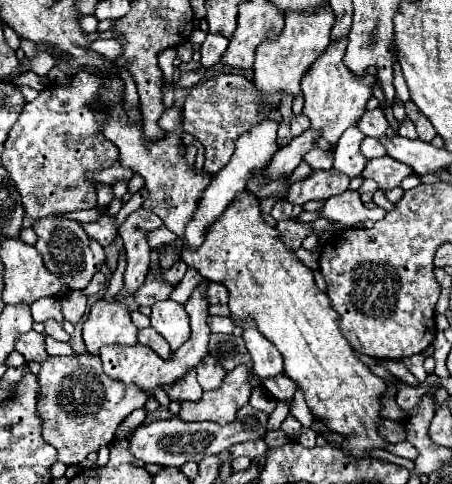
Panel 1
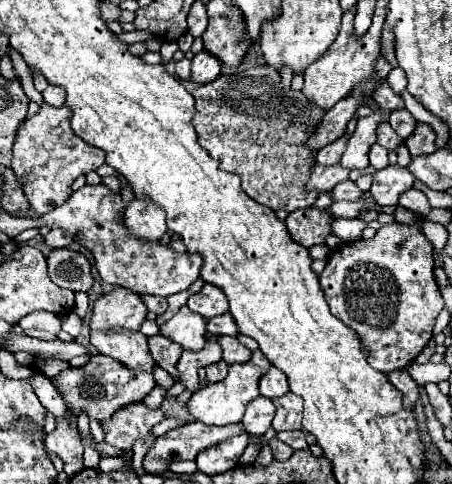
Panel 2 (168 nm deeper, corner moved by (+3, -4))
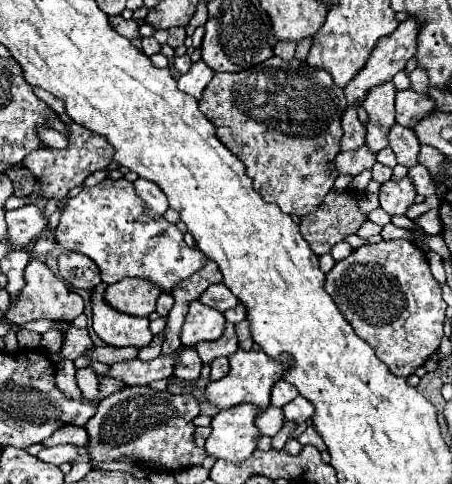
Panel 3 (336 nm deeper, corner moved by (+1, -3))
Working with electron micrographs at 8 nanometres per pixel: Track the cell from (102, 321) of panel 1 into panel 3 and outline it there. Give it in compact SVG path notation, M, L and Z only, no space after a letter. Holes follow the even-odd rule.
M122 279L114 285L106 287L104 301L126 315L134 317L148 317L152 311L156 311L156 299L160 295L158 287L152 287L152 283L144 283L140 279Z

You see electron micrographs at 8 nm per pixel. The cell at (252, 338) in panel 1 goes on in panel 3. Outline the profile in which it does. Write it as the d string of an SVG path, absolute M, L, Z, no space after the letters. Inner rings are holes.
M278 381L278 383L274 383L274 387L272 387L272 405L284 407L284 405L290 403L296 395L298 395L298 391L296 391L294 385L290 385L290 383L286 383L286 381Z

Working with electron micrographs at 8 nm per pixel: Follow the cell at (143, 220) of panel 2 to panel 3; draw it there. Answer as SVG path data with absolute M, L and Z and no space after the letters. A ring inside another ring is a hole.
M136 179L134 187L136 187L136 195L144 201L144 213L150 219L160 219L168 209L166 195L160 191L160 187L156 187L148 179Z

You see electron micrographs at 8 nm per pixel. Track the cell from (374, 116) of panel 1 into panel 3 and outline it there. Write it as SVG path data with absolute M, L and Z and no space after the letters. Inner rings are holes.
M394 125L388 133L388 141L390 141L390 147L392 147L392 151L396 155L396 161L400 165L406 165L406 167L416 165L420 141L418 141L418 137L414 135L412 129L402 127L402 125Z

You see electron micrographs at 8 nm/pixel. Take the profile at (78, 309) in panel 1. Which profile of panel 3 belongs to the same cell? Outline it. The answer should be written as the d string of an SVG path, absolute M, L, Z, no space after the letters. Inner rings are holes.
M70 325L68 331L64 333L64 345L62 345L60 353L53 354L50 359L54 365L58 365L63 359L74 361L74 359L80 357L80 355L86 351L86 347L90 347L90 345L92 345L92 339L90 339L88 331Z

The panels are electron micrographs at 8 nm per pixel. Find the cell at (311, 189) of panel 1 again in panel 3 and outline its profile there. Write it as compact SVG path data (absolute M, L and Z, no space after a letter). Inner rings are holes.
M360 147L356 151L346 151L346 153L338 153L334 159L334 171L338 175L350 175L356 177L358 173L362 173L364 169L372 169L372 165L376 163L374 153L368 151L368 147Z

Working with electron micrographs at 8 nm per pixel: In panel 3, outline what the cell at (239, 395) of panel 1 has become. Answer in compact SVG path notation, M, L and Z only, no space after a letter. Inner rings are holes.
M238 349L236 353L232 353L228 357L228 361L230 361L228 375L218 379L218 381L208 383L208 387L204 391L206 401L212 407L216 407L218 411L226 411L226 409L236 407L240 403L252 403L258 409L266 409L270 405L270 389L272 389L272 385L282 379L282 371L290 363L288 355L284 355L284 365L282 365L278 359L266 355L260 349L252 349L252 351L240 351Z

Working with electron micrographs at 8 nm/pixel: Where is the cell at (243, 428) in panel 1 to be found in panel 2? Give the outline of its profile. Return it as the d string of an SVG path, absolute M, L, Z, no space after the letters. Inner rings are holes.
M190 422L182 428L166 432L156 442L172 442L172 458L194 460L200 450L220 444L238 434L244 434L242 422L228 426L208 426L202 422Z

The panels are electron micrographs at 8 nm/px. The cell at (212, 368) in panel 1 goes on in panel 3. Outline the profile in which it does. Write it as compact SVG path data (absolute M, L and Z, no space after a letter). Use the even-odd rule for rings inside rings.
M226 357L214 359L214 361L210 363L210 379L212 379L212 381L222 379L226 373L228 373L228 359L226 359Z

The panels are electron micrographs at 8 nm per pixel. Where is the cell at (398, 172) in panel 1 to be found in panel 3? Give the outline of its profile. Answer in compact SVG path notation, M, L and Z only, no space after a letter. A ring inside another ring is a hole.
M406 175L400 181L390 179L386 183L382 183L380 187L380 205L388 215L404 215L406 209L414 203L416 197L416 189L412 179Z

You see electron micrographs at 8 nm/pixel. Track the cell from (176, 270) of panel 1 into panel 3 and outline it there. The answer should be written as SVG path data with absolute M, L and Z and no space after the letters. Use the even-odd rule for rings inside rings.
M106 177L98 185L84 187L76 197L70 197L66 205L60 209L60 223L56 227L56 239L60 247L88 255L98 265L102 273L102 283L106 285L112 285L126 277L138 277L160 287L162 293L170 293L180 281L200 271L200 267L204 267L204 263L208 261L208 257L200 249L188 247L184 243L182 233L178 231L176 225L168 223L166 219L148 219L146 215L142 215L142 201L134 193L134 185L126 181L124 177L118 181L112 181Z

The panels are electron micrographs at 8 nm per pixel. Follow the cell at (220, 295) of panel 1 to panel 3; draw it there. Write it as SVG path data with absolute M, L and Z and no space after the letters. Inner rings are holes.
M218 283L218 285L208 287L208 289L200 295L198 301L200 301L202 305L208 305L208 307L220 311L220 313L224 313L224 311L228 311L228 309L232 309L232 307L238 305L238 299L232 295L232 291L230 291L224 283Z

